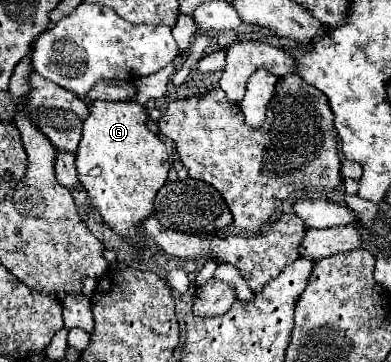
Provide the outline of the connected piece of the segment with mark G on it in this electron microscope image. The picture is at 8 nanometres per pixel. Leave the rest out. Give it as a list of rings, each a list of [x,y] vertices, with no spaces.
[[[94,101],[76,151],[80,183],[102,213],[104,223],[138,245],[144,239],[136,235],[136,227],[154,211],[156,191],[166,183],[170,169],[166,145],[146,127],[148,117],[148,111],[136,101]]]

